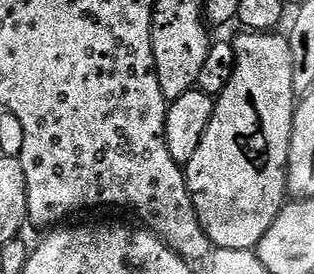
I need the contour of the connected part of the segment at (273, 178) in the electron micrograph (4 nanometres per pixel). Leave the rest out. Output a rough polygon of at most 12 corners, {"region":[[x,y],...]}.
{"region":[[285,35],[234,69],[184,165],[214,248],[257,249],[288,200]]}

